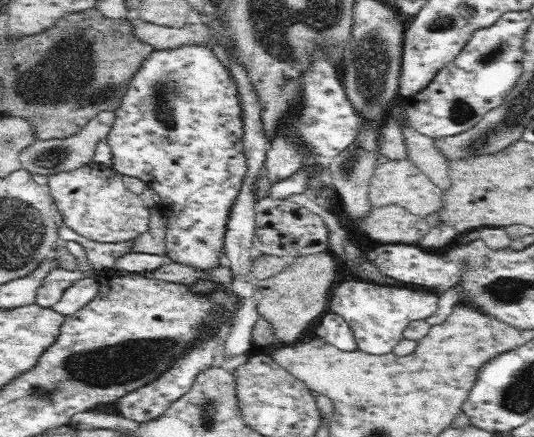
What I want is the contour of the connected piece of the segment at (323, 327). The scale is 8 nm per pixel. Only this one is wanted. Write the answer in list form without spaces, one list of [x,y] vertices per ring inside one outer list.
[[[332,311],[324,313],[316,325],[316,333],[326,344],[341,351],[357,351],[358,342],[350,324]]]

